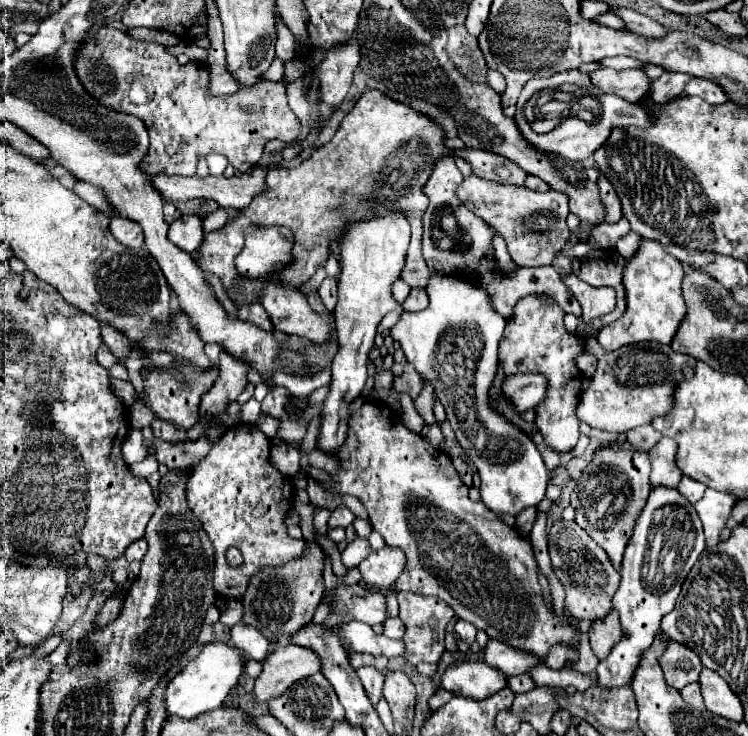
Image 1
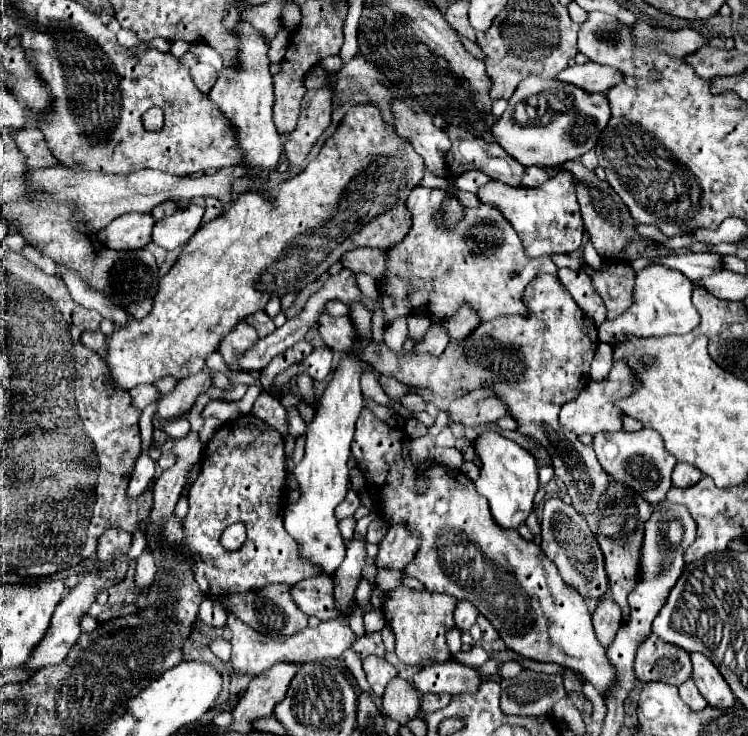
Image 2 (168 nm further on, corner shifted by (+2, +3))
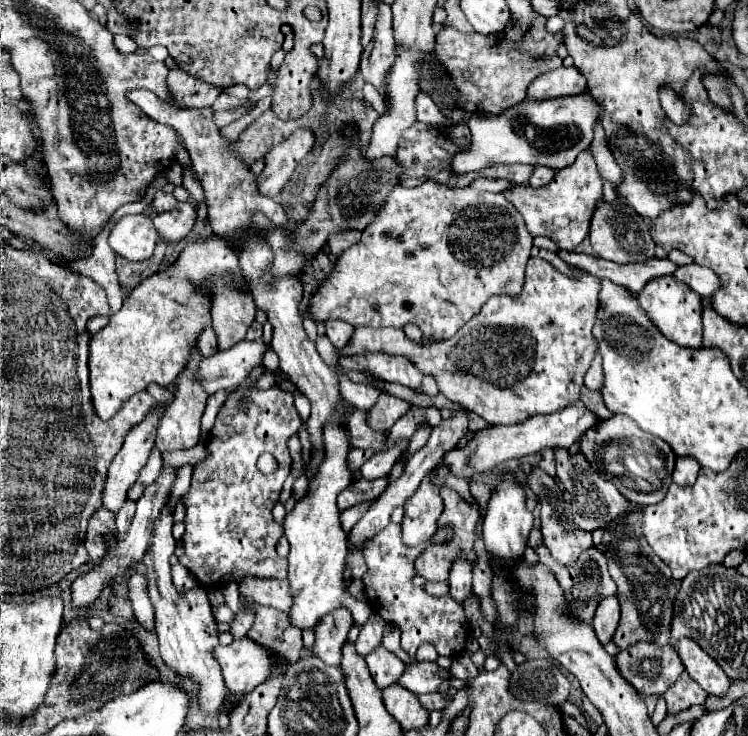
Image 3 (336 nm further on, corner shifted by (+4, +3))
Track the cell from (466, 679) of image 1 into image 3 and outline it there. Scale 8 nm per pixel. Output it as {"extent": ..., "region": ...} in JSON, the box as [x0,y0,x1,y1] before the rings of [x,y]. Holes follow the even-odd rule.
{"extent":[398,661,450,695],"region":[[[416,661],[402,673],[398,683],[416,695],[422,695],[438,691],[438,687],[450,677],[450,669],[440,669],[436,663]]]}

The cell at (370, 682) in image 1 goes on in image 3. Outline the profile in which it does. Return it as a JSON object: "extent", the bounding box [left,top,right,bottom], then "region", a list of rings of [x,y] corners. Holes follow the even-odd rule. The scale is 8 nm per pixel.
{"extent":[364,645,406,689],"region":[[[382,645],[378,649],[374,649],[372,653],[368,653],[364,659],[368,663],[368,669],[370,669],[372,679],[378,685],[378,689],[384,689],[384,687],[396,683],[406,669],[406,665],[394,653],[384,649]]]}

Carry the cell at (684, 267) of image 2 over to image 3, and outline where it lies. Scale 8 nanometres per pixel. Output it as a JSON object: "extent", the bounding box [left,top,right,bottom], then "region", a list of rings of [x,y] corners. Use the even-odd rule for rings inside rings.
{"extent":[558,251,678,293],"region":[[[558,251],[558,257],[564,259],[566,263],[580,267],[588,273],[594,273],[600,279],[610,279],[618,285],[628,287],[630,291],[638,293],[650,279],[654,277],[662,277],[662,275],[674,275],[678,265],[672,263],[670,259],[648,259],[646,263],[626,263],[626,265],[618,265],[600,257],[590,257],[584,253],[566,253],[566,251]]]}

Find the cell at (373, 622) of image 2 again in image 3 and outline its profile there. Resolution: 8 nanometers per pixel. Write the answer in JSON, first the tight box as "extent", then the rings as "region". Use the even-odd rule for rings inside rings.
{"extent":[284,401,372,629],"region":[[[340,401],[336,407],[336,415],[330,417],[324,425],[324,459],[316,469],[316,475],[312,477],[306,495],[294,505],[290,513],[286,513],[284,519],[284,537],[290,543],[290,555],[288,555],[288,579],[290,589],[294,595],[294,609],[290,609],[290,621],[292,625],[298,625],[300,629],[314,629],[320,617],[326,613],[348,607],[354,621],[358,625],[364,625],[372,613],[372,607],[368,601],[356,601],[350,597],[350,593],[344,591],[342,585],[342,569],[344,559],[348,555],[348,535],[340,527],[340,513],[336,507],[336,497],[350,485],[352,475],[346,467],[348,457],[348,417],[352,413],[352,405],[348,401]]]}

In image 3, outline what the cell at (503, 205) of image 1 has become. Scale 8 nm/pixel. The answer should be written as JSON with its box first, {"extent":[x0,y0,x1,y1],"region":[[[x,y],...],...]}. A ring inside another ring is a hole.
{"extent":[504,151,602,251],"region":[[[582,151],[572,165],[556,171],[554,179],[548,185],[544,187],[514,185],[512,189],[504,191],[504,195],[522,215],[526,229],[532,237],[542,235],[552,239],[560,249],[574,251],[588,235],[590,217],[594,213],[596,201],[602,197],[602,177],[598,173],[598,167],[594,165],[592,153]]]}

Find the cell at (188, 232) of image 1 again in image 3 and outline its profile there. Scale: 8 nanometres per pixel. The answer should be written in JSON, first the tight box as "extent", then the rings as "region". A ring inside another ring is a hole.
{"extent":[154,203,196,243],"region":[[[178,203],[176,209],[154,217],[158,235],[170,243],[182,241],[196,223],[196,207],[192,203]]]}

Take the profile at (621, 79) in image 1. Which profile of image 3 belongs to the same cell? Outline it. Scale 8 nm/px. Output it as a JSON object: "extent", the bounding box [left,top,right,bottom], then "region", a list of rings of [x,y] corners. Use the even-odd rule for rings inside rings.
{"extent":[528,67,588,99],"region":[[[558,67],[534,79],[528,89],[528,97],[546,99],[546,97],[562,97],[562,95],[580,95],[584,93],[586,87],[588,81],[576,67]]]}

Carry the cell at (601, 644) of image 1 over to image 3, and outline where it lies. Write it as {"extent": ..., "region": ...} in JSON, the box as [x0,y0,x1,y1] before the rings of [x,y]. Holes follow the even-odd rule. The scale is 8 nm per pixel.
{"extent":[592,597,620,645],"region":[[[606,597],[602,599],[602,603],[598,605],[594,619],[592,619],[592,627],[596,631],[596,637],[602,645],[610,643],[614,637],[614,631],[618,627],[620,621],[620,605],[616,597]]]}

